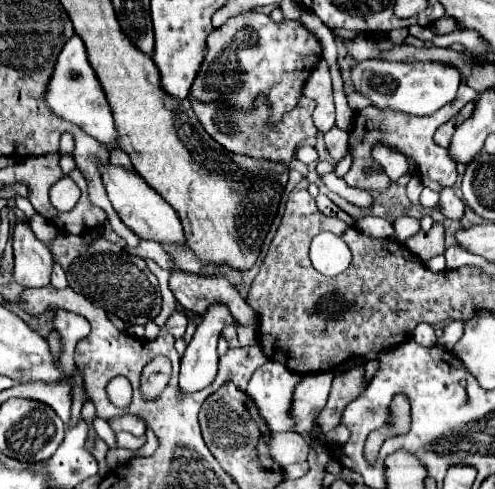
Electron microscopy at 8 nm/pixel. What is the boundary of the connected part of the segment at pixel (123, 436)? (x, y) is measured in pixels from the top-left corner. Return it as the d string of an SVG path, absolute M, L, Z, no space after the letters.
M116 433L116 445L122 447L122 449L136 451L136 449L140 449L144 443L146 443L146 435L134 437L132 433Z

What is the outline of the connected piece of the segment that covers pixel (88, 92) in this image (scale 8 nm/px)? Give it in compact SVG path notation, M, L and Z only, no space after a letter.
M72 35L66 41L64 49L60 51L60 55L56 59L56 67L52 71L52 77L46 85L46 91L44 91L42 99L56 117L78 125L84 133L92 135L100 143L106 145L106 143L116 141L116 129L114 129L114 121L112 121L110 103L108 103L106 93L104 93L102 85L96 77L96 71L92 69L90 61L88 61L84 41L78 35Z

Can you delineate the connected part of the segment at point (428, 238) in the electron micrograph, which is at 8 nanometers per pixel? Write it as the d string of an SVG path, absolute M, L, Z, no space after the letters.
M434 223L434 227L428 233L418 231L410 239L406 239L406 247L416 253L424 263L430 261L436 255L444 255L444 227L440 223Z

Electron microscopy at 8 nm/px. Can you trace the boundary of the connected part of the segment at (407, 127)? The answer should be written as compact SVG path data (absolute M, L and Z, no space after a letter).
M460 85L458 95L452 103L444 105L442 109L438 109L436 113L426 115L426 117L412 117L412 115L404 115L404 113L388 113L388 111L378 111L374 107L366 107L366 109L358 111L354 115L354 123L352 123L352 131L350 131L352 167L346 173L344 181L350 187L384 193L392 185L392 181L388 179L384 169L374 169L374 157L372 157L372 149L380 143L384 143L392 151L414 159L414 163L418 167L418 175L420 175L424 187L430 187L432 191L442 191L444 187L452 187L456 183L456 177L458 177L456 161L450 157L450 151L436 145L432 137L434 137L434 133L440 125L444 125L448 119L452 119L466 103L474 101L474 97L476 97L474 89L468 89L466 85Z

